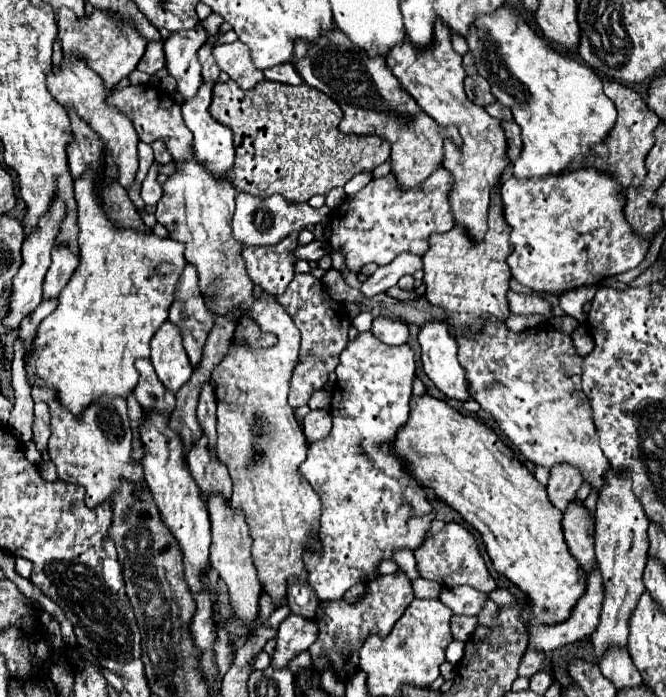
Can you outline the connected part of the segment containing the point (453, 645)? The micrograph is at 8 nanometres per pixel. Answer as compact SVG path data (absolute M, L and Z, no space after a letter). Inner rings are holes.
M452 640L450 644L448 644L448 648L446 648L446 660L450 662L450 664L458 664L460 660L462 660L462 654L464 654L464 642L460 642L460 640Z

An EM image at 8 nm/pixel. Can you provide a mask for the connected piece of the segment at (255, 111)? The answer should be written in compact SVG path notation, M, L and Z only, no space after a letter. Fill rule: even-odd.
M262 80L252 90L242 90L236 82L216 82L212 90L210 116L226 124L234 132L236 162L234 162L234 180L232 186L238 192L252 196L272 196L282 194L288 202L308 202L312 196L326 196L332 188L344 186L352 176L360 172L372 172L376 166L384 164L390 156L390 144L380 136L346 136L338 130L342 120L342 110L330 110L330 102L324 92L300 84L288 86L280 82Z

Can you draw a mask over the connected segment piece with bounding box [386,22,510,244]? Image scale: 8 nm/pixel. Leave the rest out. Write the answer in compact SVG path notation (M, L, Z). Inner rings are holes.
M436 22L434 44L428 50L416 50L410 42L406 42L390 50L386 64L392 70L392 74L400 80L402 88L418 102L418 106L428 116L432 116L440 126L456 126L460 130L460 136L464 140L462 148L456 148L454 144L450 144L450 140L444 142L444 168L454 178L450 190L450 206L456 224L466 228L472 242L476 244L482 242L488 230L486 216L488 216L490 196L494 188L500 184L510 164L510 158L506 154L508 142L500 126L500 120L492 118L482 106L476 106L474 102L468 100L464 92L466 70L462 64L462 56L454 52L448 28L442 22ZM428 52L434 52L430 60L428 60Z

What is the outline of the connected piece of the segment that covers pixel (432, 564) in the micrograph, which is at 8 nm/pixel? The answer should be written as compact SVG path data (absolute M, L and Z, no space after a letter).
M456 522L446 524L444 530L440 530L434 536L430 536L414 552L414 556L416 556L416 562L418 562L420 576L426 578L426 580L434 580L440 586L460 586L460 584L468 584L468 586L472 586L476 590L482 590L482 592L492 592L492 590L498 588L496 582L494 582L494 578L490 576L490 572L486 568L484 558L478 552L476 540L472 538L472 534L464 526L460 526Z

